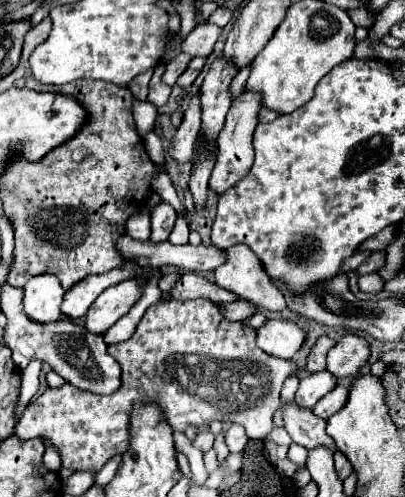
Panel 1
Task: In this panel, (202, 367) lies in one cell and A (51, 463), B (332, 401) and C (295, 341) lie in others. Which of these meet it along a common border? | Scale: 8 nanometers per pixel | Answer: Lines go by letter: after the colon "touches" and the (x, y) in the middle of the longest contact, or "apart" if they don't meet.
A: touches (58, 453)
B: apart
C: touches (265, 351)

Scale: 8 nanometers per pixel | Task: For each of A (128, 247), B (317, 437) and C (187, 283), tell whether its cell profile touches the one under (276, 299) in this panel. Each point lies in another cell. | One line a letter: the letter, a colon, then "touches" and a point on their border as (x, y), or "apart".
A: touches (223, 262)
B: apart
C: touches (226, 289)

